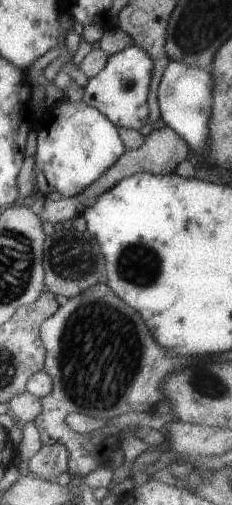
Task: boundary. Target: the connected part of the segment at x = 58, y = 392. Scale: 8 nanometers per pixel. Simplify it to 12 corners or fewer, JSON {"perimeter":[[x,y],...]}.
{"perimeter":[[100,280],[40,327],[53,389],[35,426],[69,470],[112,430],[65,418],[152,412],[174,360]]}

